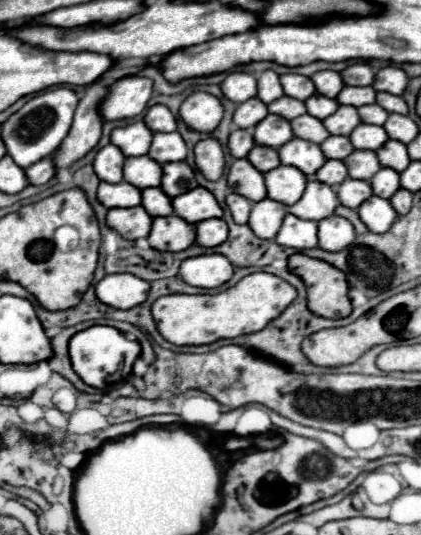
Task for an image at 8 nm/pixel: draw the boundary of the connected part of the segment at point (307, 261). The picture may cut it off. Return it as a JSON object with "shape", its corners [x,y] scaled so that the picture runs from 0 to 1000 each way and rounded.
{"shape":[[[701,473],[686,480],[686,503],[729,533],[729,570],[743,585],[781,596],[834,585],[829,525],[819,510],[777,488]]]}

